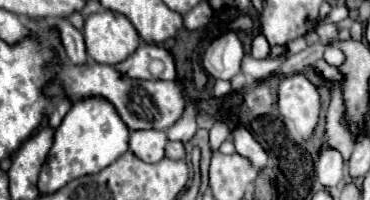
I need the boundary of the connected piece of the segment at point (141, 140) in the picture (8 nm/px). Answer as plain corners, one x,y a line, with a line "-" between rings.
161,130
131,132
129,150
143,162
159,162
165,156
167,136

